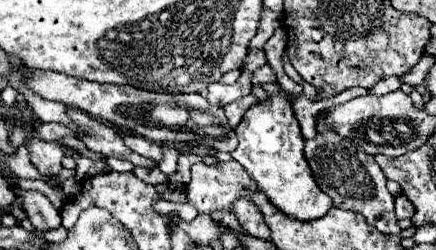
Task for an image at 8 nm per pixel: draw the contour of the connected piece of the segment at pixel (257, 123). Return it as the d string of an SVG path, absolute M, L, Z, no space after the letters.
M278 90L268 94L266 100L250 106L236 128L238 148L232 152L232 158L246 168L256 186L266 192L270 202L274 202L274 206L278 206L286 216L298 220L314 220L330 210L330 198L318 190L310 168L306 166L302 154L304 136L292 110L292 98L294 94Z

